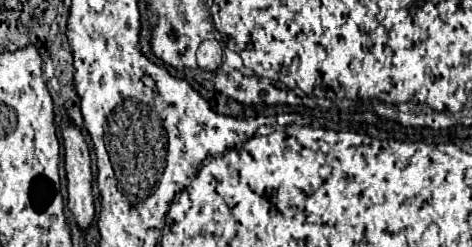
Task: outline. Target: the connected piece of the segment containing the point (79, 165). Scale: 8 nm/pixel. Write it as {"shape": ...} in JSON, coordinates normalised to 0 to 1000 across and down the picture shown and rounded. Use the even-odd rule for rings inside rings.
{"shape":[[[150,494],[129,502],[133,591],[138,591],[138,688],[142,688],[142,826],[159,866],[172,923],[184,923],[197,866],[197,777],[193,777],[193,632],[189,591],[167,518]]]}

